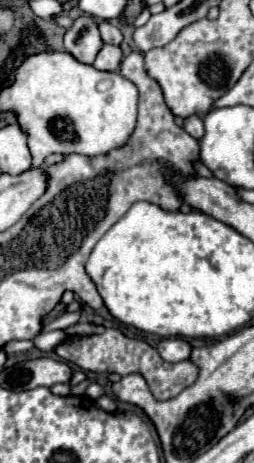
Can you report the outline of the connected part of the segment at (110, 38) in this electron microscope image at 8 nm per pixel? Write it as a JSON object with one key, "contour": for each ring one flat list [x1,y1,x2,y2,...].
{"contour":[[98,21,98,27,100,27,100,37,102,37,104,43,112,43,112,45,120,45,122,43,122,33,112,23]]}

